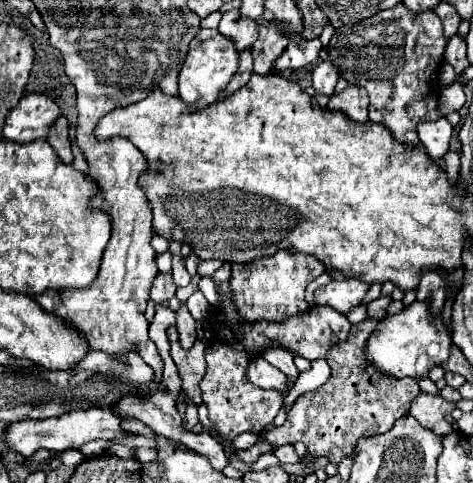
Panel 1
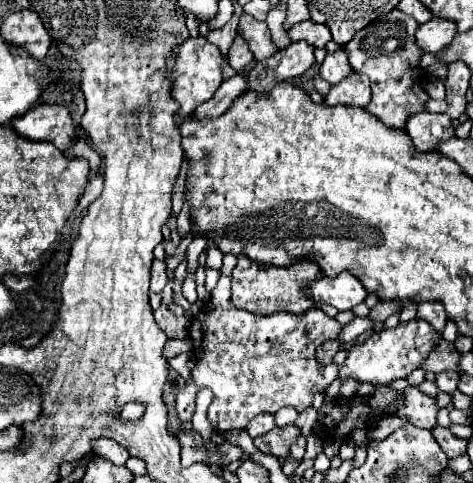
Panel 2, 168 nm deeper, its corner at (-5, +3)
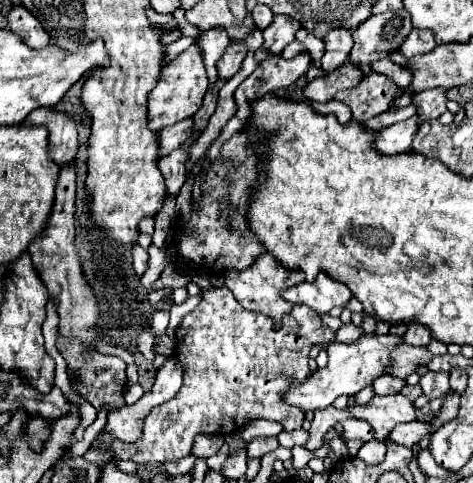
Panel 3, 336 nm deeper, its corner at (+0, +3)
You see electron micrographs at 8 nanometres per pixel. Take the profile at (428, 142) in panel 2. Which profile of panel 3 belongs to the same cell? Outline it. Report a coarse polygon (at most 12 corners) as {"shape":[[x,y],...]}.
{"shape":[[413,115],[381,129],[373,147],[381,155],[411,151],[419,123]]}

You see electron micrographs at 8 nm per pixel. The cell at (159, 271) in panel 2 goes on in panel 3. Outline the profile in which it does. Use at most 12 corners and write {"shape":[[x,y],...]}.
{"shape":[[133,247],[133,269],[139,277],[147,269],[147,251]]}

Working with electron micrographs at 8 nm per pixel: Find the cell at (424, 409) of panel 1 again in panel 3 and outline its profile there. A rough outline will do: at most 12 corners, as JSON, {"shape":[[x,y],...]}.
{"shape":[[401,393],[375,395],[349,413],[385,441],[395,425],[415,421],[413,403]]}

